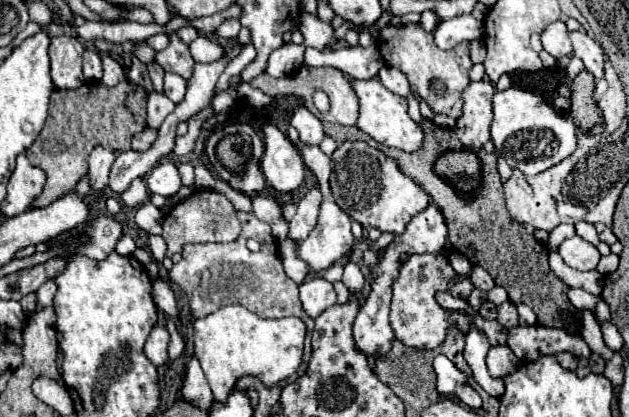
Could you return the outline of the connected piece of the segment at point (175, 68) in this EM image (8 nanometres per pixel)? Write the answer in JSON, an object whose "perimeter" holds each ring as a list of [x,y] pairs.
{"perimeter":[[[176,33],[170,35],[170,45],[156,53],[156,59],[154,59],[162,69],[166,71],[172,71],[172,73],[178,73],[184,81],[190,81],[192,73],[194,73],[194,59],[188,51],[188,45],[184,45]]]}

